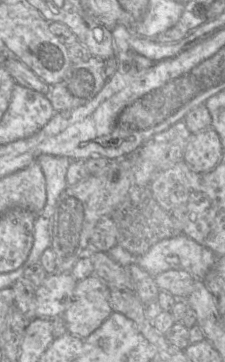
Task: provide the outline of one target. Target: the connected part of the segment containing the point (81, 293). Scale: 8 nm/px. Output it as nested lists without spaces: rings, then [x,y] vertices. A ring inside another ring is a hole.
[[[91,275],[76,284],[71,305],[62,314],[67,333],[81,339],[94,332],[110,316],[110,287]]]

